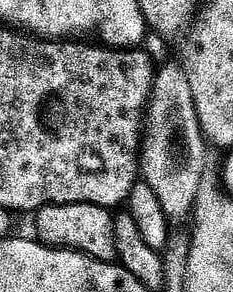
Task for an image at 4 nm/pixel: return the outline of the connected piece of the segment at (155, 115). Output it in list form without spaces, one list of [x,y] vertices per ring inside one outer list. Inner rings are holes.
[[[181,64],[166,65],[163,69],[161,66],[155,72],[154,90],[150,92],[150,104],[146,107],[140,146],[140,177],[145,185],[152,187],[171,222],[177,223],[185,217],[187,220],[194,212],[202,176],[208,169],[206,149],[208,145],[202,136],[188,75]]]

